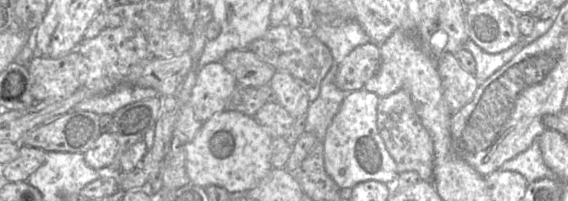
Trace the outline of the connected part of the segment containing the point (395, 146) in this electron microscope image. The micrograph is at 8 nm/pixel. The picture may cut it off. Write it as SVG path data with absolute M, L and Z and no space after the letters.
M402 89L380 98L377 106L377 128L384 145L393 158L398 173L413 171L420 179L433 177L433 143L413 106L410 94Z

